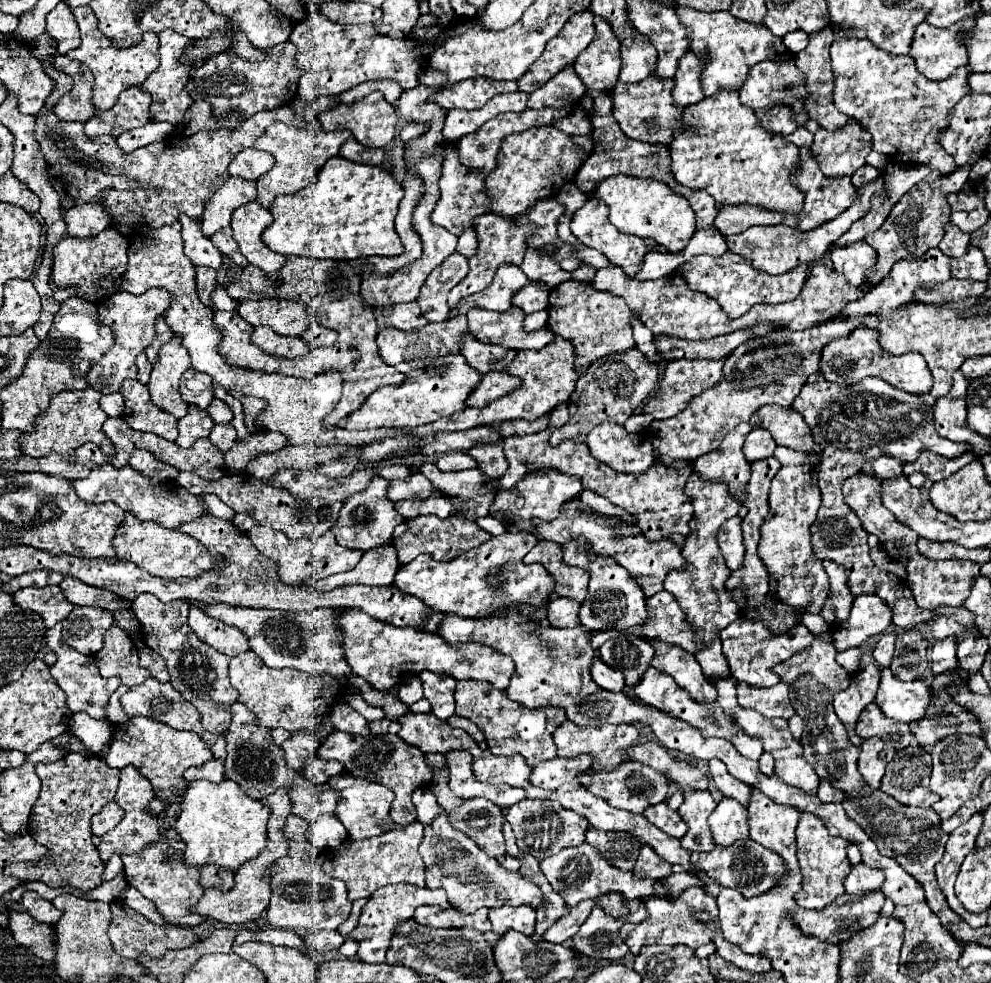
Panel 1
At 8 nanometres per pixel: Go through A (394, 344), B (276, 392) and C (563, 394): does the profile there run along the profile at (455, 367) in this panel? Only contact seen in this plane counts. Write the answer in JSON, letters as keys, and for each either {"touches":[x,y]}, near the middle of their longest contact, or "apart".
{"A":{"touches":[431,363]},"B":{"touches":[371,429]},"C":{"touches":[439,418]}}

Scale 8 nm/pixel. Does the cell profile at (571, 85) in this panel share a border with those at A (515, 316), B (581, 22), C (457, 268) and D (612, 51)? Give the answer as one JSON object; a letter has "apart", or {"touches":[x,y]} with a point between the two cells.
{"A":"apart","B":{"touches":[550,78]},"C":"apart","D":{"touches":[579,77]}}

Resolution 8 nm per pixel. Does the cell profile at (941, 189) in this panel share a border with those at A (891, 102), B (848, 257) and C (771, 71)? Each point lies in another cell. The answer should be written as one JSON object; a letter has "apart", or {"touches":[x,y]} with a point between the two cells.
{"A":{"touches":[943,173]},"B":{"touches":[876,260]},"C":"apart"}

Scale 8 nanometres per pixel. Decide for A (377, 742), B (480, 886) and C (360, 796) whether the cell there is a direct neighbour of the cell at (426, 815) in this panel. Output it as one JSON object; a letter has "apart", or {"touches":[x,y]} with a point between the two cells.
{"A":{"touches":[413,803]},"B":{"touches":[433,819]},"C":"apart"}

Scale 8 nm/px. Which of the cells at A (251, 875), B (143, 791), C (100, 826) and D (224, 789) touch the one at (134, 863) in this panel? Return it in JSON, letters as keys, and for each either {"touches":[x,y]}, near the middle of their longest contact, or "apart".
{"A":{"touches":[194,905]},"B":{"touches":[142,850]},"C":"apart","D":{"touches":[183,853]}}

